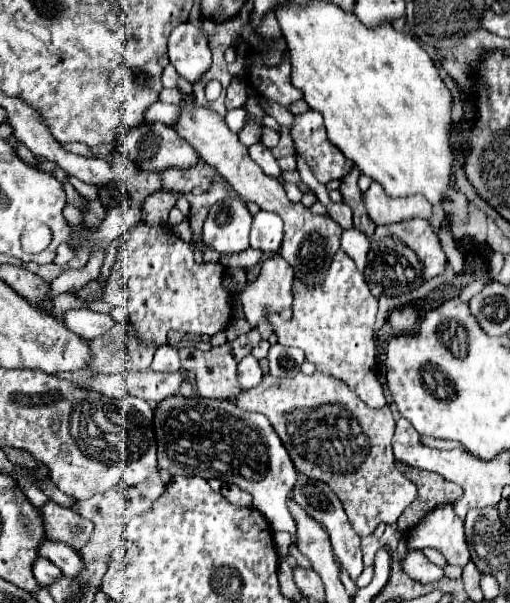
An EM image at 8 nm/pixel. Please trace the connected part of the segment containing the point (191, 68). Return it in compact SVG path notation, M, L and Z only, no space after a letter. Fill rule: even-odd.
M183 22L173 28L169 36L169 60L189 82L197 82L209 68L211 52L207 38L195 24Z

